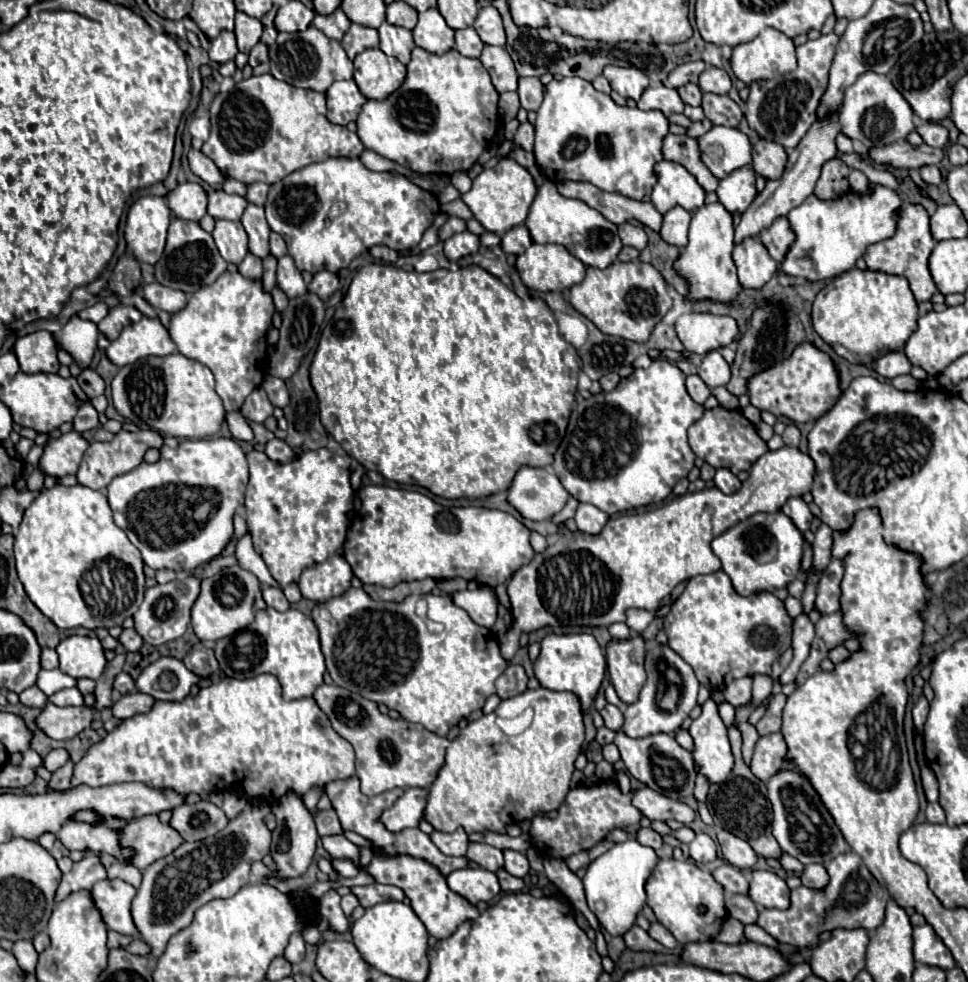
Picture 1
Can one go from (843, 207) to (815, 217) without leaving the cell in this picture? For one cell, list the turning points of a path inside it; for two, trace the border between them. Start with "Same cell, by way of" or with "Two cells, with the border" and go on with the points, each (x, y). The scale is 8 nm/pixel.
Same cell, by way of (818, 211)

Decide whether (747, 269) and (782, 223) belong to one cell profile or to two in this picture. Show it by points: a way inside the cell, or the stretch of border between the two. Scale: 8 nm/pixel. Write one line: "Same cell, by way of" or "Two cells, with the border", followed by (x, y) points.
Two cells, with the border (758, 237), (760, 239), (760, 242), (762, 242), (762, 244), (766, 247), (766, 250), (768, 250), (768, 252), (770, 253), (770, 256), (778, 264)

